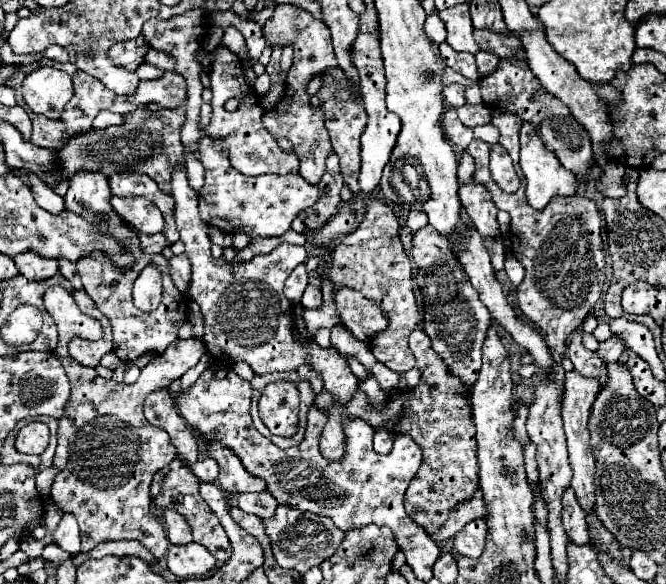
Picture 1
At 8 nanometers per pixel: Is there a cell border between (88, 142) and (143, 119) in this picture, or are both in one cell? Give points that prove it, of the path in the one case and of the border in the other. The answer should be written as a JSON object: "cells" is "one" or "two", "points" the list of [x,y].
{"cells":"one","points":[[116,132]]}

